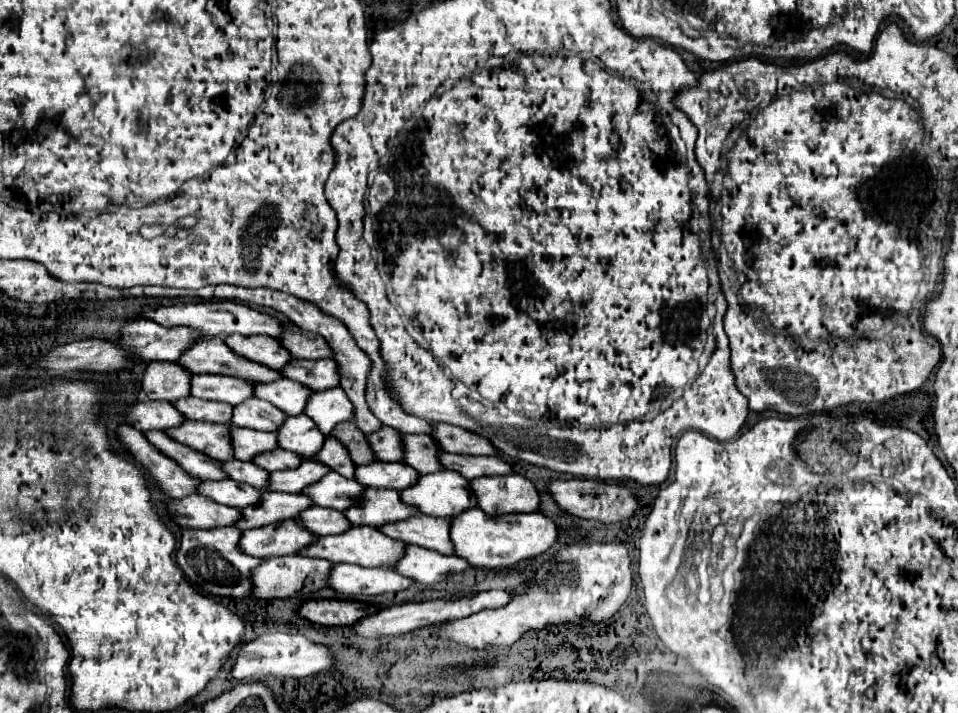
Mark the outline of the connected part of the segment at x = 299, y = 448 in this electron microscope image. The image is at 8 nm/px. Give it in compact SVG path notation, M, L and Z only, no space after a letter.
M294 416L284 422L284 426L278 432L280 448L300 454L302 458L312 458L316 452L320 452L326 436L308 420L308 416Z

